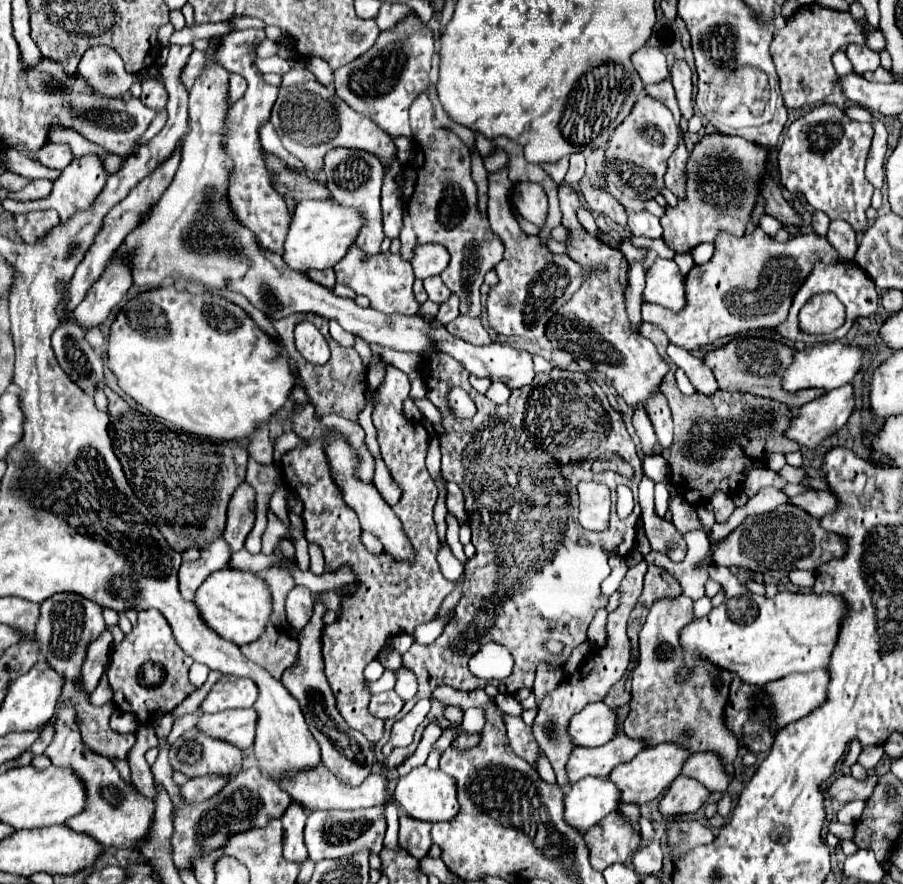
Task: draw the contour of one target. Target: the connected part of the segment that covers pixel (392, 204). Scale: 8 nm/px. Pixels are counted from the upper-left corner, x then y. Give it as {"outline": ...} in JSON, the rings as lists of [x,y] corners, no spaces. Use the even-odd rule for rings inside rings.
{"outline":[[[304,82],[304,84],[292,84],[286,88],[280,88],[278,100],[272,108],[272,120],[274,130],[278,132],[284,148],[304,162],[306,170],[310,174],[322,174],[322,162],[324,154],[336,146],[348,146],[348,148],[362,148],[372,154],[376,154],[382,164],[388,168],[384,176],[382,186],[382,212],[384,212],[384,234],[394,240],[398,238],[402,230],[402,214],[400,214],[400,198],[396,198],[396,190],[400,190],[400,178],[402,178],[402,164],[396,158],[396,146],[392,138],[370,118],[364,114],[352,110],[344,100],[340,100],[332,90],[328,90],[320,82]]]}

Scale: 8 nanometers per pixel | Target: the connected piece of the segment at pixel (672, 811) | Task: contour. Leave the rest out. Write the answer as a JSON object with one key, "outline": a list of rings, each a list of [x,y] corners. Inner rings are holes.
{"outline":[[[676,778],[664,798],[658,804],[658,810],[664,820],[672,820],[676,816],[690,816],[700,810],[708,802],[708,790],[700,786],[698,782],[692,782],[692,778]]]}

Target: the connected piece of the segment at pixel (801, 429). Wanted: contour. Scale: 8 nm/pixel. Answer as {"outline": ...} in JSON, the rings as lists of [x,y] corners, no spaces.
{"outline":[[[840,386],[822,394],[820,398],[792,410],[790,428],[784,432],[786,438],[806,448],[816,448],[824,438],[840,430],[852,416],[854,396],[852,386]]]}

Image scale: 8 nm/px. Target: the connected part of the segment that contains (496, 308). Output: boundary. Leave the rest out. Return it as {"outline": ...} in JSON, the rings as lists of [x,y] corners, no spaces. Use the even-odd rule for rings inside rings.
{"outline":[[[506,168],[488,174],[488,220],[492,230],[502,238],[506,252],[502,262],[496,266],[500,282],[498,286],[490,288],[486,310],[490,326],[498,334],[538,340],[544,336],[546,324],[558,312],[558,308],[564,306],[580,288],[582,268],[576,266],[576,262],[572,262],[568,256],[552,254],[538,242],[538,236],[528,236],[522,232],[516,218],[512,216],[510,190],[512,182],[508,180]]]}

